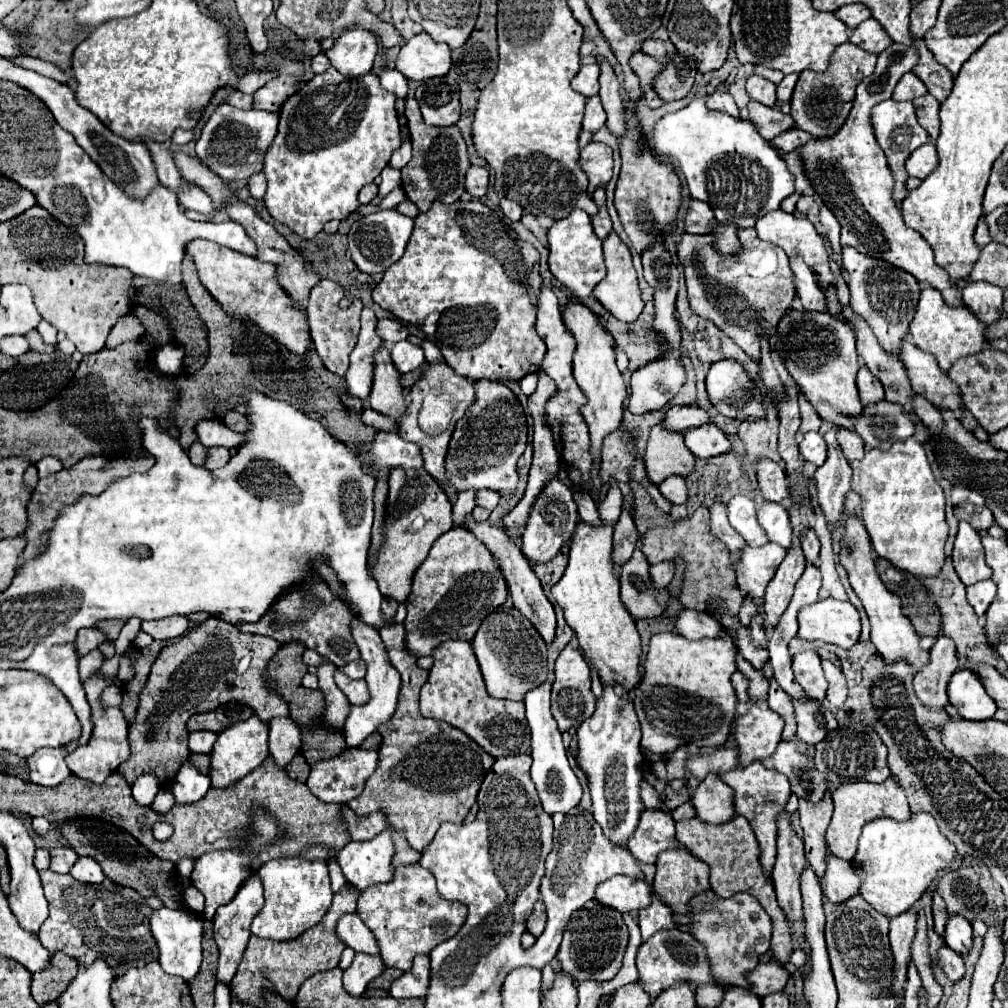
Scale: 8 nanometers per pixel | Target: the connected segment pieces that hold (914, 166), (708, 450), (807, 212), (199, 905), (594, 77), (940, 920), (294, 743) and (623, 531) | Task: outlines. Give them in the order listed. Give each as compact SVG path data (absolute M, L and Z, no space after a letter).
M924 144L920 148L916 148L910 158L906 160L906 172L908 176L916 176L916 178L924 178L928 172L932 172L932 168L936 166L936 146L934 144Z
M702 424L696 428L688 428L684 432L684 442L688 450L698 458L710 458L730 450L726 434L716 424Z
M800 196L796 210L800 210L804 216L808 216L812 222L818 220L819 205L812 196Z
M190 886L186 890L186 904L194 906L196 912L202 912L202 908L204 908L204 896L202 896L202 892L198 892L194 886Z
M590 64L590 66L582 66L580 72L572 78L572 88L576 92L580 92L582 96L590 98L598 94L598 74L600 74L600 66L598 64Z
M934 892L934 896L932 896L932 914L934 914L934 930L942 936L944 924L946 924L946 918L948 918L948 912L946 912L944 900L938 896L938 892Z
M292 718L274 720L274 724L270 726L268 746L270 756L276 760L276 764L280 764L280 768L284 768L294 758L294 754L302 746L302 740L300 730L296 728L296 724L292 724Z
M624 508L620 514L618 524L614 526L614 552L612 552L612 562L618 568L624 564L624 560L628 560L636 548L638 542L638 530L636 524L632 520L632 514Z

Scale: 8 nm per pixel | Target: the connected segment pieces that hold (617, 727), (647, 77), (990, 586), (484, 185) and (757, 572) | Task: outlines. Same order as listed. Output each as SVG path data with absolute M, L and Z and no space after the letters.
M616 682L604 684L604 694L596 700L596 712L578 728L578 766L590 782L596 822L604 828L604 834L620 846L624 846L624 840L628 840L644 810L640 802L640 764L640 722L632 700L628 694L616 694Z
M636 52L630 58L630 68L638 76L642 86L652 86L652 80L656 78L656 72L660 72L660 62L656 58L650 58L644 52Z
M980 580L974 586L968 586L968 602L972 604L972 608L980 618L994 602L994 596L996 596L996 584L992 580Z
M470 166L466 172L466 192L474 198L482 198L488 190L488 170L482 166Z
M768 542L764 546L744 546L740 556L730 562L736 576L736 588L746 596L762 598L784 556L786 548L776 542Z

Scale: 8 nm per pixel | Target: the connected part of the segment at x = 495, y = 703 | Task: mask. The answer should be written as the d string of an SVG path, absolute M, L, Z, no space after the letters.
M446 640L434 648L432 658L434 664L428 674L428 682L420 692L420 714L424 718L442 720L456 726L494 758L530 750L524 704L518 700L498 700L486 692L470 642Z

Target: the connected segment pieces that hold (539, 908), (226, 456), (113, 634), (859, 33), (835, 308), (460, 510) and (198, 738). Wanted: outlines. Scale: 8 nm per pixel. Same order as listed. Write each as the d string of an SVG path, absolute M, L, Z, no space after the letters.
M538 900L538 902L534 904L534 912L530 914L530 918L528 918L528 922L526 922L526 928L528 928L528 932L530 932L534 938L538 938L538 936L544 932L544 928L546 928L546 906L544 906L542 900Z
M224 446L206 448L206 462L204 462L204 466L206 466L208 470L220 468L220 466L224 466L228 460L230 460L230 450L228 450L228 448L224 448Z
M102 620L96 628L108 636L108 642L114 642L118 638L122 626L124 626L124 622L118 622L118 620Z
M868 18L860 26L856 26L850 34L850 42L860 46L862 50L874 52L874 54L880 54L882 50L886 50L892 44L892 40L884 32L884 28L880 28L880 24L876 24L874 18Z
M829 286L822 291L827 299L828 312L839 320L842 320L844 323L850 325L849 322L846 322L846 320L844 320L843 316L841 315L841 305L838 301L835 287Z
M460 492L454 504L454 526L464 526L466 516L474 510L474 494L476 492Z
M204 730L190 732L190 738L188 738L190 752L202 752L202 754L208 754L214 742L216 742L216 732L204 732Z

